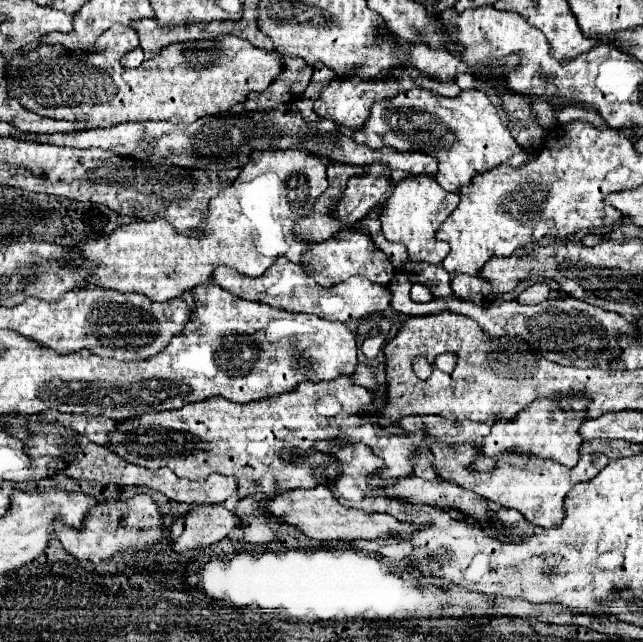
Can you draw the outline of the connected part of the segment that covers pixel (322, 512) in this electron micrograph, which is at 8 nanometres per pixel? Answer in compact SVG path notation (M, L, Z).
M318 484L316 488L310 490L290 490L284 494L278 494L270 500L266 500L266 510L274 516L278 516L282 522L298 526L306 536L316 538L320 542L354 542L354 540L380 540L384 536L404 536L404 534L414 534L422 526L416 524L406 524L398 520L390 520L388 514L374 514L374 512L364 512L364 510L354 510L342 506L332 490L326 484Z

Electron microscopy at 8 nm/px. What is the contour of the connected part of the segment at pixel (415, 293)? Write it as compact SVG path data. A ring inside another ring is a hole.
M412 284L410 298L412 298L414 302L428 302L428 300L432 300L434 296L430 294L430 290L428 290L424 284Z

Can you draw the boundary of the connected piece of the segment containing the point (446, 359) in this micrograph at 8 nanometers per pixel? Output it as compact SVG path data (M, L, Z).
M454 352L438 354L434 360L434 366L443 372L451 373L455 368L456 360L458 360L458 356L454 356Z

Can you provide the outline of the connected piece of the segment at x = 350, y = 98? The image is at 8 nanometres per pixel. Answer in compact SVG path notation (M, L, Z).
M402 76L398 78L398 84L396 82L362 82L358 78L334 78L330 84L324 86L324 90L320 92L320 98L314 100L314 112L320 116L320 118L330 118L334 120L336 124L340 126L348 126L348 128L362 128L370 116L370 108L374 102L380 102L380 100L386 100L386 98L392 98L396 94L396 86L398 86L398 92L404 92L404 90L410 90L412 86L418 86L418 88L426 88L424 86L424 78L414 78L414 76Z

